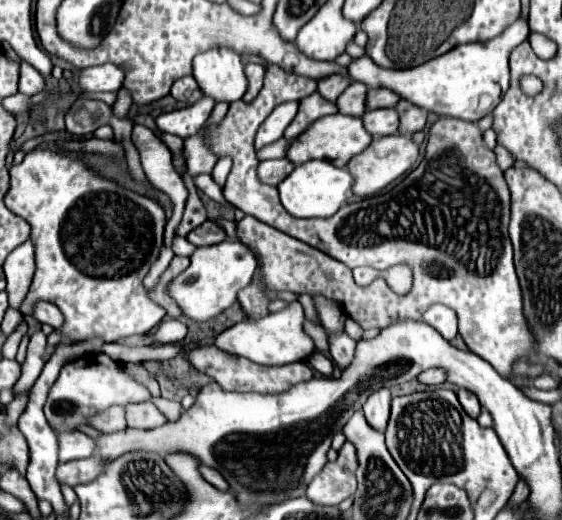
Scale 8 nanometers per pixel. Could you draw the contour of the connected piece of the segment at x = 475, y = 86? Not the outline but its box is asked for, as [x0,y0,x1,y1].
[347,16,529,122]

